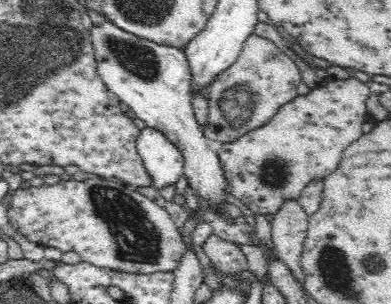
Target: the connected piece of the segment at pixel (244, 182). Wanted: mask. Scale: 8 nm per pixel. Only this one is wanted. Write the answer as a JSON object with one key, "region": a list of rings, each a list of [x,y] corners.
{"region":[[[355,78],[338,79],[334,94],[326,86],[318,86],[308,96],[284,104],[264,126],[224,144],[217,156],[240,206],[252,214],[274,214],[284,201],[294,200],[309,182],[323,176],[338,161],[342,149],[368,127],[365,99],[369,94],[368,85]]]}

